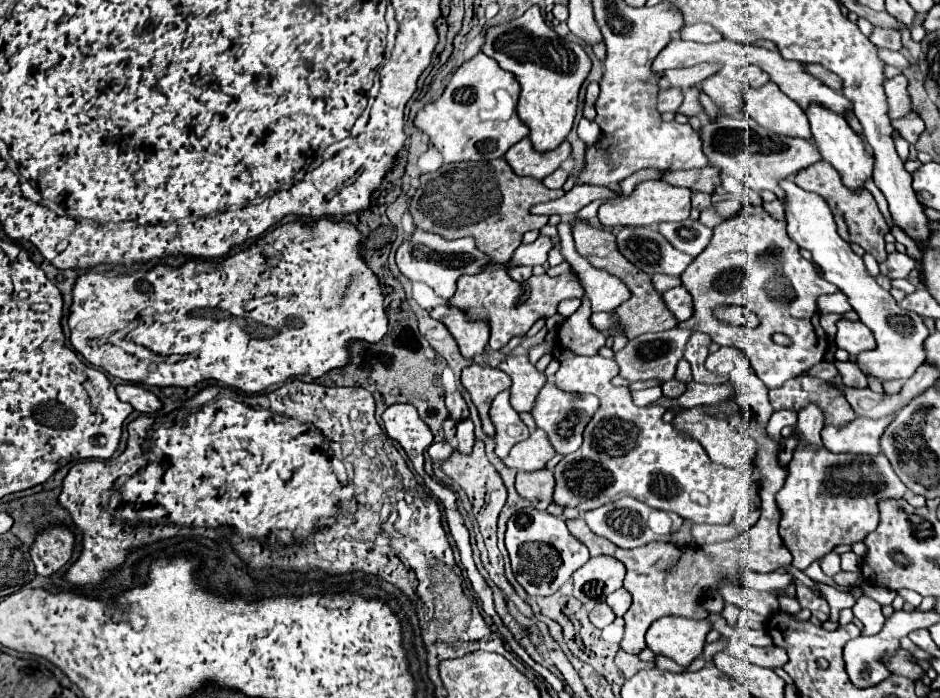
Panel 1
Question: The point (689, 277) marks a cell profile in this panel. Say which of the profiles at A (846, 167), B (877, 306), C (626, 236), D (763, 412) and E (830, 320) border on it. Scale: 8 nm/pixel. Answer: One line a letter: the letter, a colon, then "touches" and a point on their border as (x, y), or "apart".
A: apart
B: touches (823, 276)
C: touches (687, 266)
D: touches (750, 365)
E: touches (823, 327)

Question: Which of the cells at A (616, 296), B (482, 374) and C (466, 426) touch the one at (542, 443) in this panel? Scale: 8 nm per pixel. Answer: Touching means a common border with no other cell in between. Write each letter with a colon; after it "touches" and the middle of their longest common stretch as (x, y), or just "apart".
A: apart
B: apart
C: apart

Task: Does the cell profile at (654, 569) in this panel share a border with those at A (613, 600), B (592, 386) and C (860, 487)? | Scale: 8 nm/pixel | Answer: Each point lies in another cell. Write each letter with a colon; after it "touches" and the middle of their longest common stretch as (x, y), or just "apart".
A: touches (631, 599)
B: touches (760, 474)
C: touches (779, 517)

